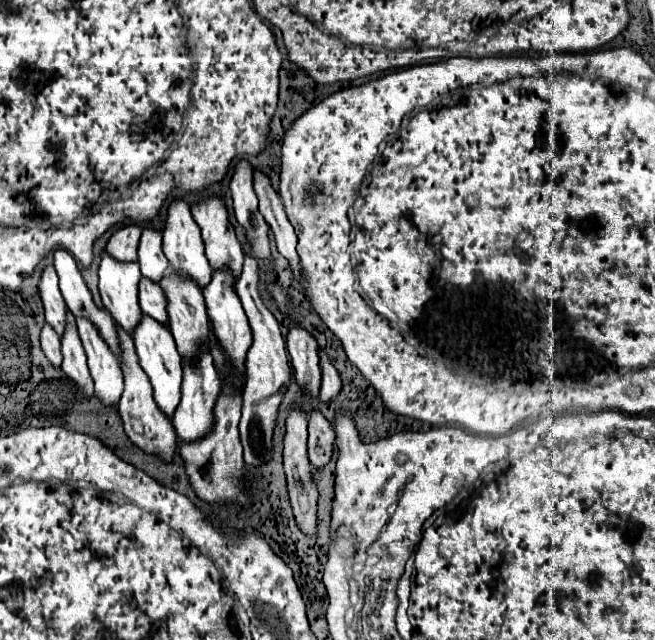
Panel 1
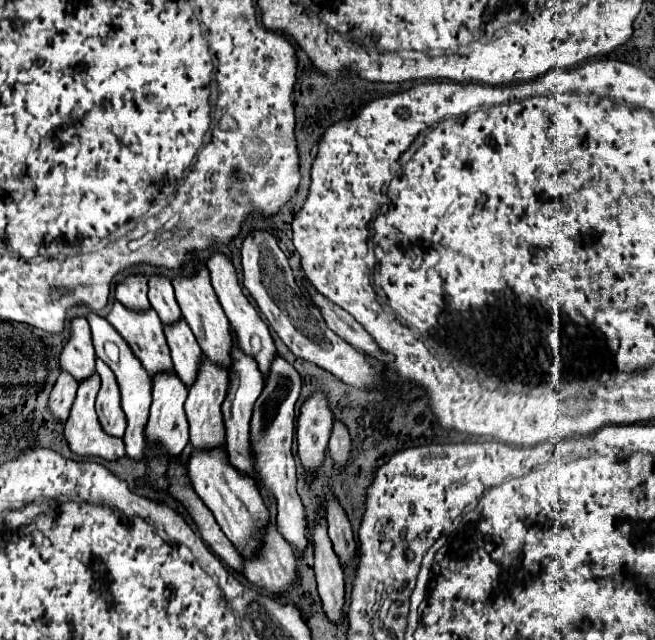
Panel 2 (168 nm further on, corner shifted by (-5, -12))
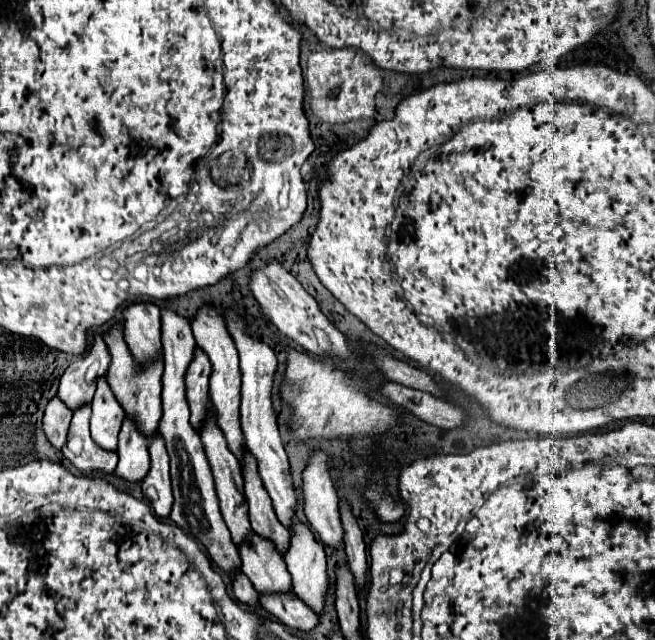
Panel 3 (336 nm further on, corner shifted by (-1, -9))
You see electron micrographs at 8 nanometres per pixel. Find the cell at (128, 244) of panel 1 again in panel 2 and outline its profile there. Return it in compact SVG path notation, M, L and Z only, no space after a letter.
M129 274L121 282L115 284L115 298L131 310L149 308L147 300L147 276L145 274Z

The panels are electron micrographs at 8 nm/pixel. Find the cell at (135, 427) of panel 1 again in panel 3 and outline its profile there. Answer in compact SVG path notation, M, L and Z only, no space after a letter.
M237 571L233 579L233 595L239 603L259 607L259 595L255 593L255 589L251 589L251 581L247 581L247 575L241 571Z

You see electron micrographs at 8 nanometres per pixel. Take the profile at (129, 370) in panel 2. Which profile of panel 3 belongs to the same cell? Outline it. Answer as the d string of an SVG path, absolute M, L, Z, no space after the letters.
M125 419L123 429L119 433L119 463L115 469L115 477L129 481L129 483L141 483L147 475L147 469L151 467L147 445L143 445L143 437L135 433L135 425Z

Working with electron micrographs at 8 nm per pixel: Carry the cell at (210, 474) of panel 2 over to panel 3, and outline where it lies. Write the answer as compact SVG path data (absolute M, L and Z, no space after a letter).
M255 533L255 541L247 545L247 549L239 549L241 555L241 569L253 583L257 593L293 593L291 575L285 567L285 561L279 561L267 545L263 545L263 539Z

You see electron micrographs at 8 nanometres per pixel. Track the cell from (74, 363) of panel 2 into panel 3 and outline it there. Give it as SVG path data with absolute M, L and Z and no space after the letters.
M97 335L95 343L89 353L73 361L67 371L61 377L57 397L71 409L79 409L83 405L89 405L93 401L95 393L95 383L99 377L107 377L111 365L109 349L103 343L103 339Z

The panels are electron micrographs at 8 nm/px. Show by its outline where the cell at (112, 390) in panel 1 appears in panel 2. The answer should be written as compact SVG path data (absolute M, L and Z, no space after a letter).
M95 358L95 370L101 376L101 390L99 390L97 404L95 404L99 422L101 422L103 430L109 432L111 436L123 436L123 432L127 428L127 420L125 420L125 412L121 408L121 392L119 392L115 374L99 358Z

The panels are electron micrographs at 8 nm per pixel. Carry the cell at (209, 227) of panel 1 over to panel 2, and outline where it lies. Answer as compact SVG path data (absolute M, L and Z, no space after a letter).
M213 252L213 254L209 256L209 260L207 260L207 268L209 268L209 272L211 272L211 284L213 284L213 288L215 288L215 294L217 294L219 302L221 302L221 306L223 306L223 310L225 310L229 322L231 322L231 328L233 328L235 334L237 334L239 346L243 348L243 352L247 352L249 356L253 356L253 358L257 360L261 372L267 374L267 368L269 368L269 364L271 364L271 358L275 356L277 350L275 350L275 344L273 344L273 338L271 338L271 334L269 334L267 324L261 320L257 308L255 308L255 306L249 302L249 298L245 296L245 292L243 292L243 288L241 288L241 284L239 284L237 270L235 270L231 258L225 256L225 254L221 254L221 252Z

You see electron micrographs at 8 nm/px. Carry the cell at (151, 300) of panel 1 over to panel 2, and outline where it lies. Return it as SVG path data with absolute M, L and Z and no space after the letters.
M179 318L173 324L165 324L163 332L167 338L167 346L171 350L171 360L177 376L185 384L191 384L191 376L195 376L195 364L199 364L199 354L201 354L201 348L191 328L183 318Z

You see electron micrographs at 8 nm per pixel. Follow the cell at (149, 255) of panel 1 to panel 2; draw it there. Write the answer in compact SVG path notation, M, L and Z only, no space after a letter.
M153 274L149 278L149 302L159 314L159 318L167 320L167 324L171 324L171 320L181 318L181 310L173 296L173 286L163 274Z

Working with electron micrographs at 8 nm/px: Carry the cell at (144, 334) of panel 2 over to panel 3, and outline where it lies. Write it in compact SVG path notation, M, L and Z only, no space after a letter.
M113 327L109 333L105 333L105 343L109 347L111 353L111 369L107 375L109 387L113 391L113 395L119 399L121 407L125 409L127 417L135 423L137 431L151 439L157 429L159 429L159 419L161 419L161 375L163 375L163 359L155 361L155 365L151 365L151 369L147 369L147 373L135 373L135 361L131 361L131 353L127 353L127 343L123 341L123 329L121 327Z

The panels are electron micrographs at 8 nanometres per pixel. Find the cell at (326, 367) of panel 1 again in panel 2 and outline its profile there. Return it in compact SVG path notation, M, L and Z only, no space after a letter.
M333 420L333 430L331 430L331 438L329 438L329 452L331 452L331 458L335 460L335 464L345 466L349 450L351 450L351 438L349 438L347 426L341 420Z

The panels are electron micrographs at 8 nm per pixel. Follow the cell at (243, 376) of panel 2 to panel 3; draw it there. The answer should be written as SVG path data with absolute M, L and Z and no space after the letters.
M247 453L247 459L243 463L243 479L245 479L245 497L249 503L251 527L255 529L259 537L271 541L279 555L285 555L289 549L291 535L283 525L279 525L279 519L275 517L271 499L267 497L267 491L263 489L263 483L261 483L261 477L257 473L257 465L251 453Z

